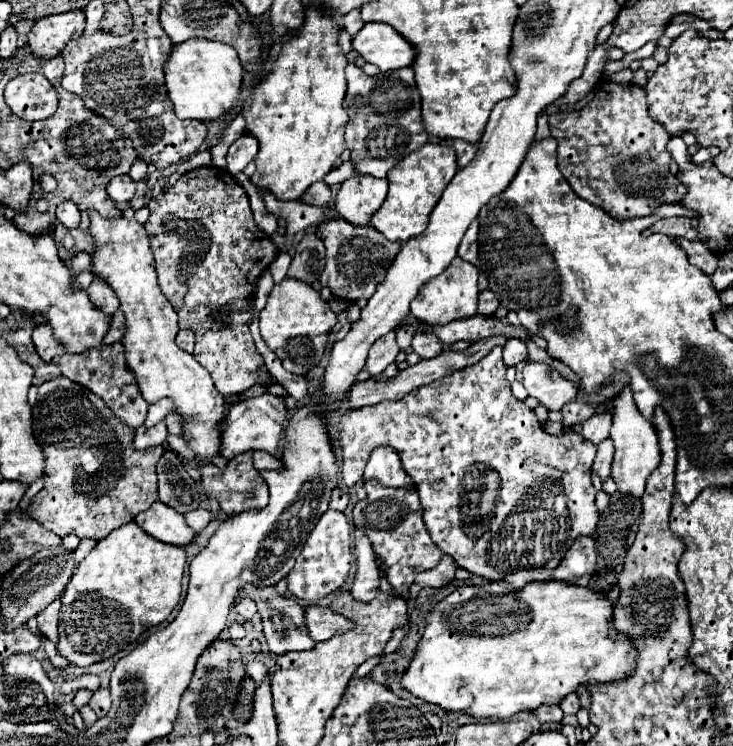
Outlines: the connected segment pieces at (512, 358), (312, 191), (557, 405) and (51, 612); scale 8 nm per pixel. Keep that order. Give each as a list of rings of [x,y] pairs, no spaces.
[[[508,339],[504,345],[504,365],[512,367],[526,359],[526,343],[520,339]]]
[[[314,183],[300,197],[302,203],[310,203],[310,205],[316,205],[316,207],[324,207],[330,199],[332,199],[332,193],[330,193],[330,187],[326,183]]]
[[[526,361],[522,375],[522,383],[528,389],[528,393],[550,411],[560,411],[578,395],[578,385],[564,379],[554,367],[546,363]]]
[[[60,599],[50,603],[50,607],[46,607],[42,613],[36,615],[38,631],[54,645],[58,645],[58,613],[60,613]]]

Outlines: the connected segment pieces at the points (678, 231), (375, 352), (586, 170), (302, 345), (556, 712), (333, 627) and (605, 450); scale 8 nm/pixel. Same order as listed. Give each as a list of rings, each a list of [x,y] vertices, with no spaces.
[[[686,217],[660,219],[648,231],[650,233],[672,235],[672,237],[682,237],[682,239],[688,239],[688,241],[696,241],[698,239],[698,219],[686,219]]]
[[[390,331],[382,339],[378,339],[374,343],[374,347],[370,349],[370,355],[368,355],[368,361],[366,361],[366,371],[370,375],[382,373],[390,363],[396,361],[398,353],[400,353],[400,347],[396,343],[396,335],[394,335],[394,331]]]
[[[602,81],[598,85],[596,97],[580,111],[558,111],[550,115],[552,137],[558,139],[558,163],[560,171],[568,179],[570,187],[582,195],[582,199],[600,205],[614,219],[634,219],[652,215],[660,205],[680,203],[686,195],[684,183],[670,173],[670,153],[666,143],[670,135],[658,127],[646,115],[646,93],[638,85],[618,85],[612,81]]]
[[[284,279],[280,285],[274,285],[266,309],[260,311],[260,333],[266,345],[282,359],[286,371],[294,375],[306,375],[322,361],[328,333],[334,325],[336,313],[320,299],[320,293],[296,279]]]
[[[542,705],[542,707],[538,707],[534,713],[536,713],[536,717],[538,717],[542,723],[560,723],[560,721],[562,721],[562,715],[564,715],[558,705],[554,705],[554,707]]]
[[[310,605],[306,607],[306,625],[314,641],[328,641],[334,635],[352,631],[356,625],[340,613],[334,613],[330,607]]]
[[[604,439],[604,441],[598,445],[596,459],[594,459],[594,465],[592,465],[592,471],[594,471],[596,475],[600,475],[600,479],[606,479],[606,477],[610,475],[612,457],[614,457],[614,445],[612,445],[612,439]]]

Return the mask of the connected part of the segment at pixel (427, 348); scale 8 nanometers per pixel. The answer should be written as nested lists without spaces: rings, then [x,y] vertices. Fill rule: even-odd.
[[[416,331],[414,339],[412,339],[412,349],[422,359],[430,359],[430,357],[434,357],[434,355],[438,355],[442,351],[442,343],[440,343],[440,339],[434,333]]]

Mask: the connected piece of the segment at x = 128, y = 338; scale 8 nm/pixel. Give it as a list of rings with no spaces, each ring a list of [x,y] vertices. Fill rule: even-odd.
[[[90,211],[90,233],[96,245],[90,271],[94,277],[106,281],[120,301],[120,309],[126,317],[122,337],[126,365],[134,373],[142,397],[148,403],[170,397],[176,403],[176,413],[184,419],[184,433],[192,437],[192,441],[188,441],[190,449],[196,451],[198,461],[210,461],[218,455],[218,425],[226,415],[226,401],[222,395],[218,395],[210,373],[190,353],[184,353],[174,343],[178,333],[178,317],[170,301],[160,291],[154,255],[144,225],[136,219],[106,219],[96,211]]]

